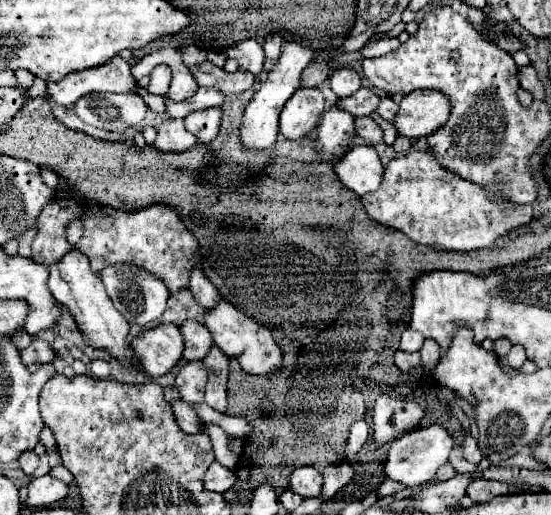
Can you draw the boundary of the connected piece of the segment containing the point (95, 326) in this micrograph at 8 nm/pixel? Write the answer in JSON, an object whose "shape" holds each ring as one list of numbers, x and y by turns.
{"shape":[[70,251,62,257,62,261,54,263,48,267,50,269,50,281,48,287,54,295,54,299,64,305,64,309,70,313,70,317,76,323,76,329,80,331,82,339,86,345,94,347,94,349,102,349,106,353,110,353,114,359,118,359,126,369,134,369,138,371,138,359,132,351,132,345,126,341,130,325,126,323,126,319,122,319,122,315,114,309,110,297,106,295,106,289,102,285,102,281,92,273,90,263,86,259,86,255,82,255,80,251]]}

